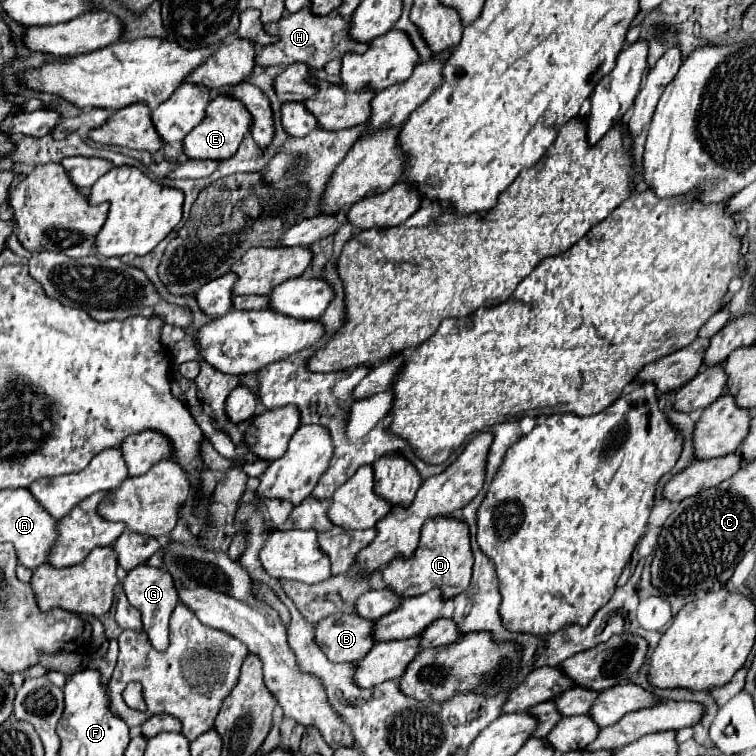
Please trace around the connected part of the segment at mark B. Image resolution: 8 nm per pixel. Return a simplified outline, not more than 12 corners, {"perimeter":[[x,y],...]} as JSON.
{"perimeter":[[333,614],[315,626],[331,662],[359,662],[371,648],[371,620]]}

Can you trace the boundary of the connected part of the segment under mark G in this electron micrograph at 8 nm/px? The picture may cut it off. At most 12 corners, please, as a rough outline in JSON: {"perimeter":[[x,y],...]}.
{"perimeter":[[141,564],[123,586],[155,650],[169,646],[173,578]]}

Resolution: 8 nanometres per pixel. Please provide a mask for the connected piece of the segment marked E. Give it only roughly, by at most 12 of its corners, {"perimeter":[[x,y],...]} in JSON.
{"perimeter":[[217,96],[183,138],[187,158],[229,160],[251,128],[235,98]]}

